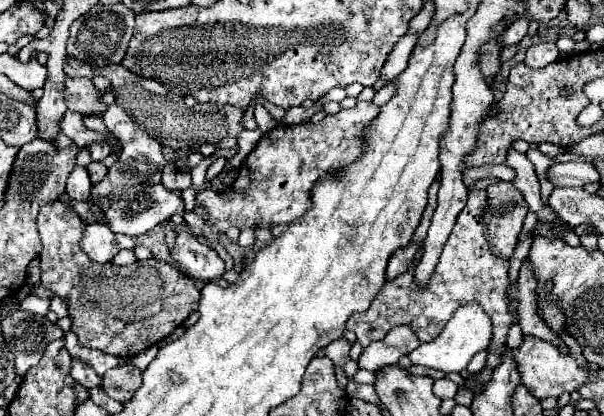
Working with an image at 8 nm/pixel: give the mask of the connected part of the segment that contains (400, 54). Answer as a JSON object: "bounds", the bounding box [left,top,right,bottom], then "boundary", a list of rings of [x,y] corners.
{"bounds":[381,35,415,81],"boundary":[[[403,35],[397,45],[393,47],[393,51],[389,53],[385,65],[383,65],[383,71],[381,71],[381,77],[387,81],[393,81],[397,79],[397,75],[407,67],[407,61],[409,61],[409,55],[415,47],[415,35]]]}

